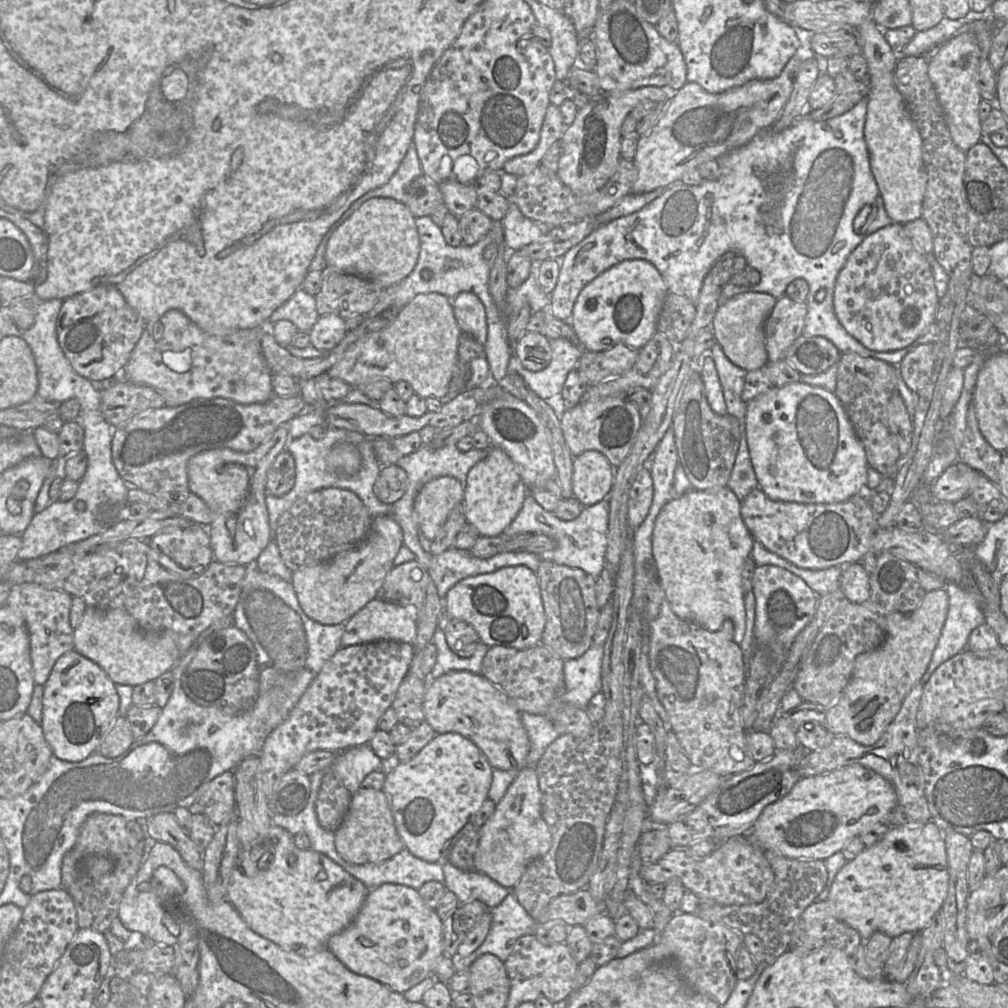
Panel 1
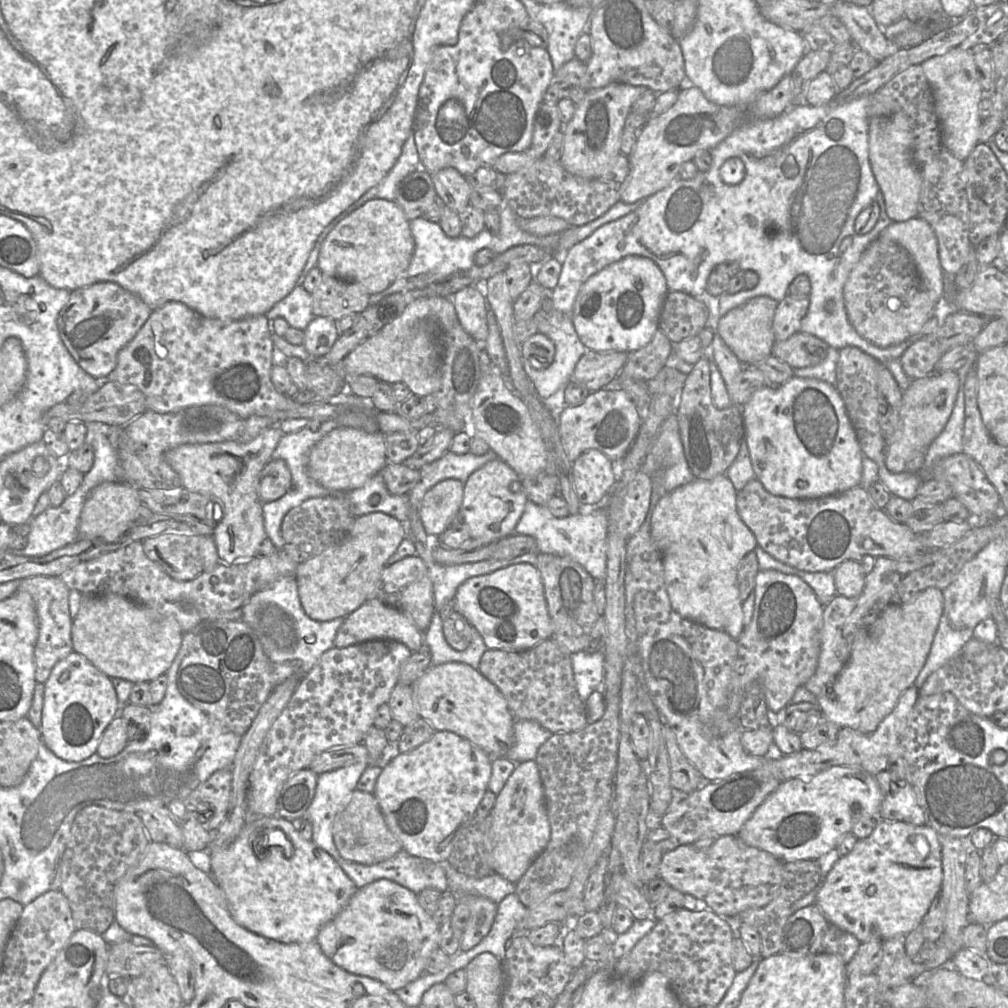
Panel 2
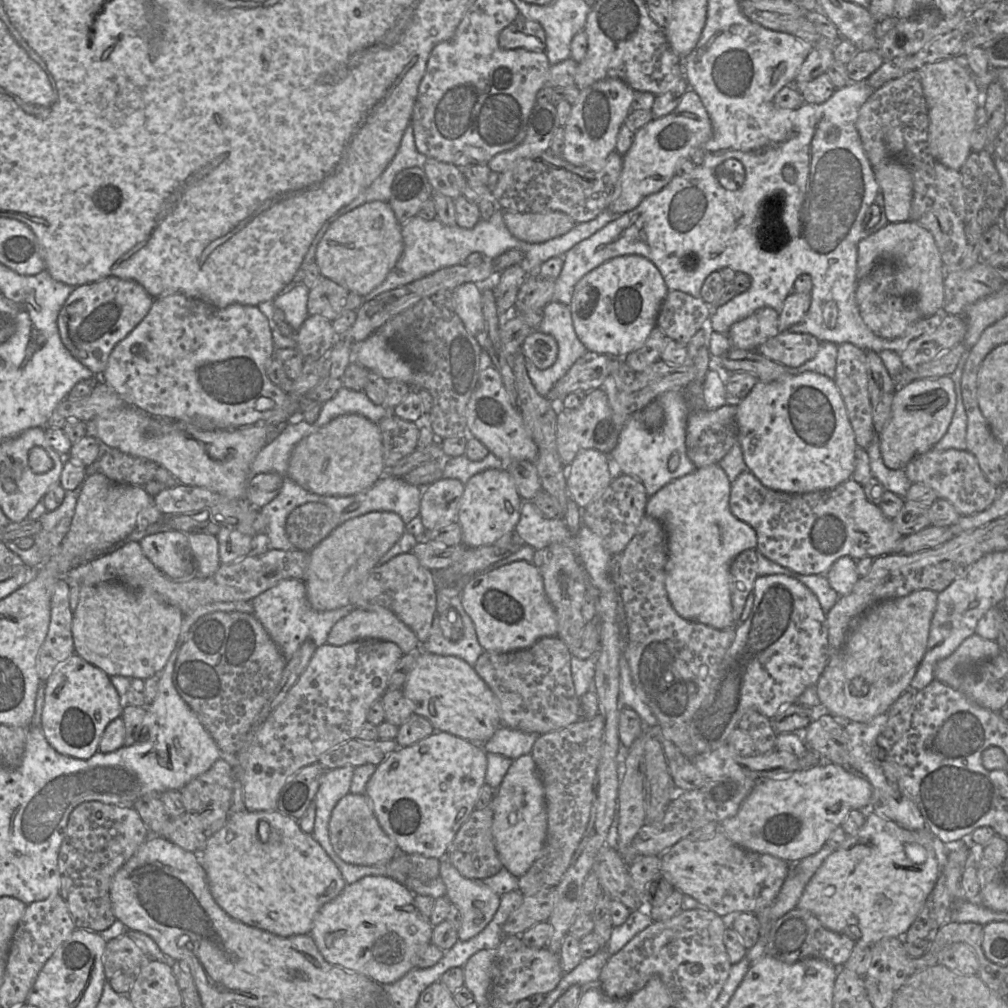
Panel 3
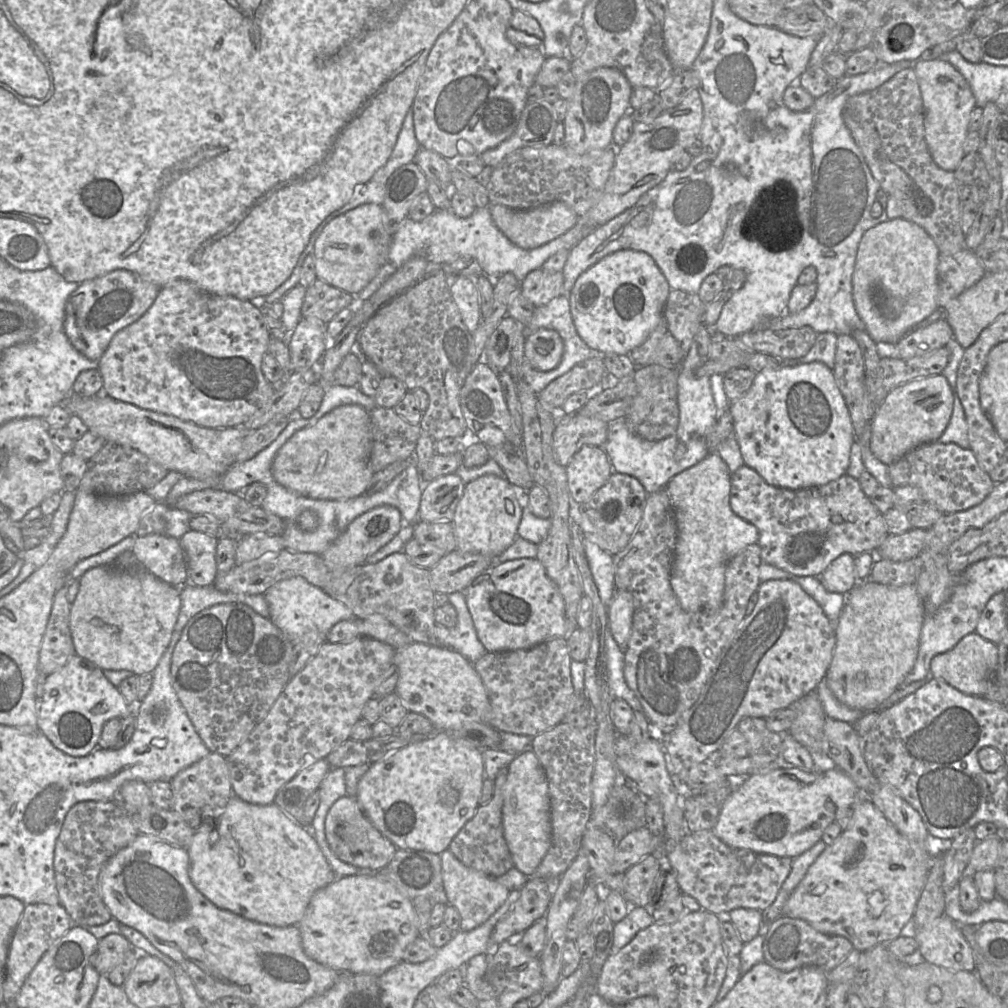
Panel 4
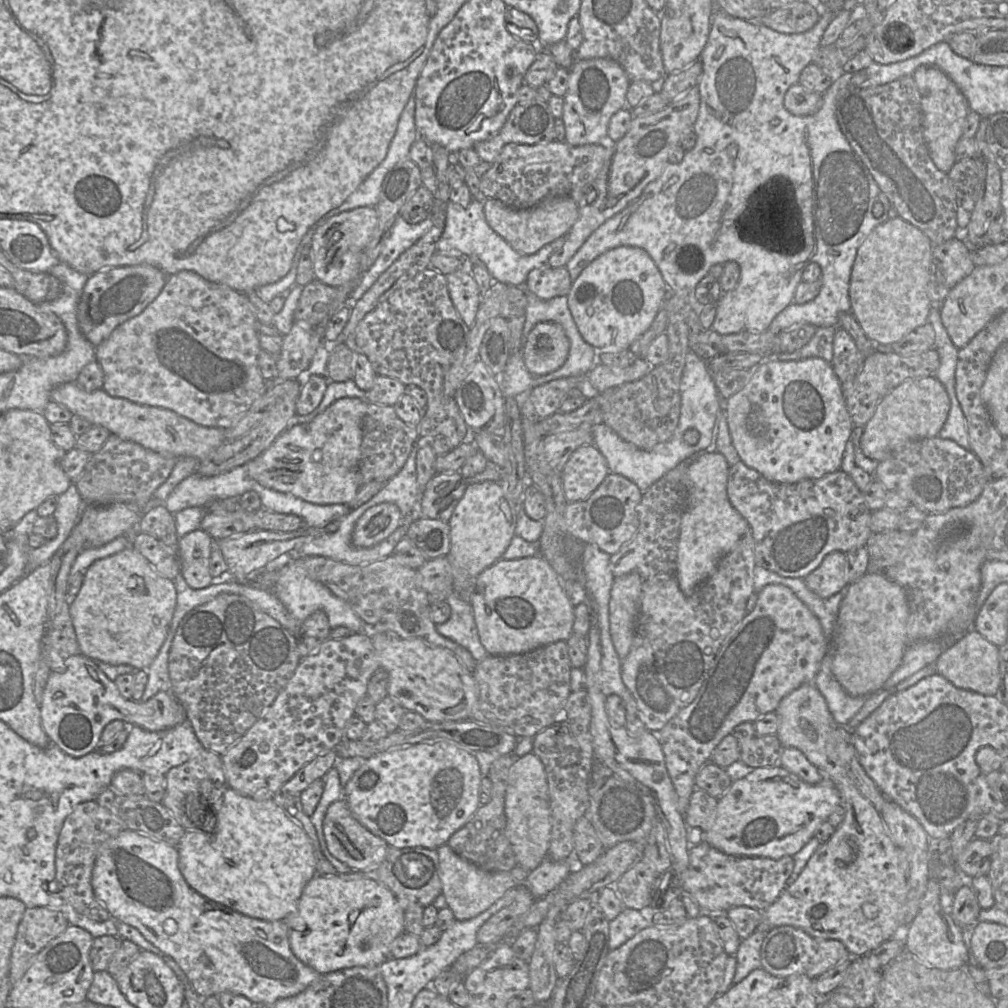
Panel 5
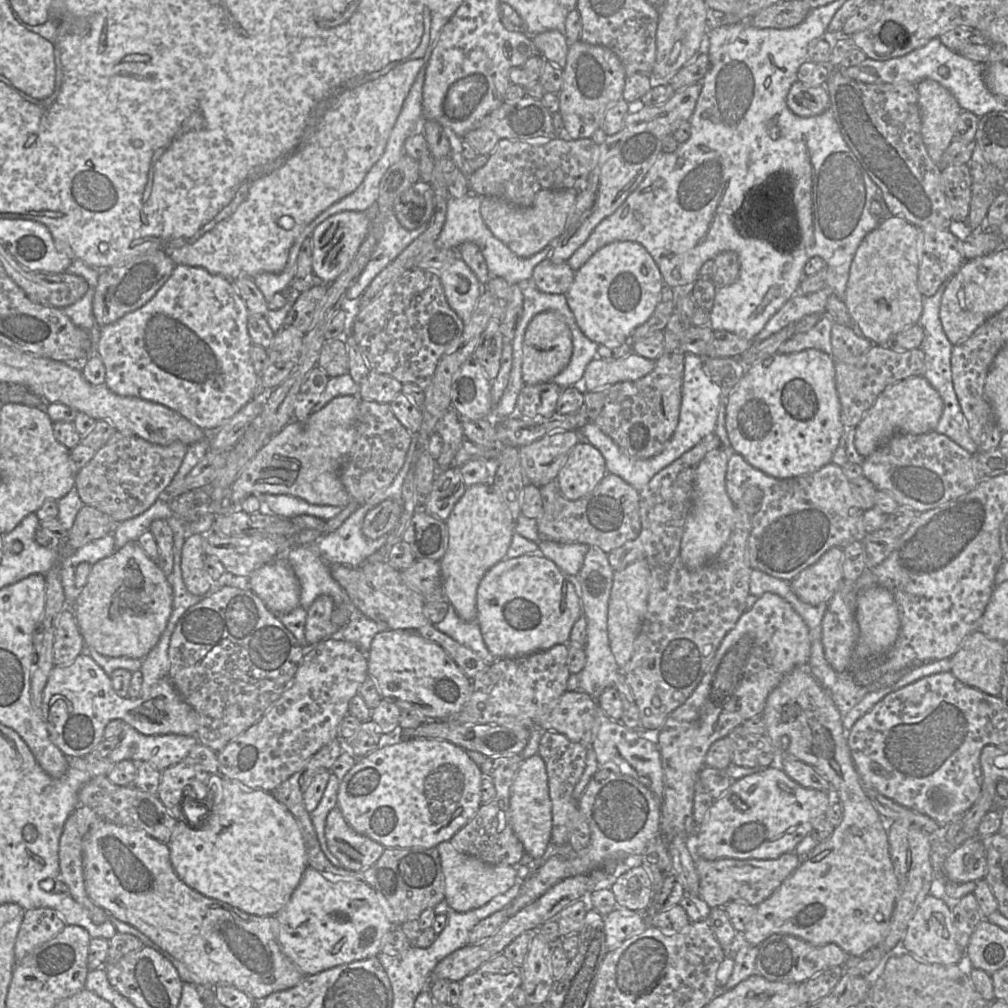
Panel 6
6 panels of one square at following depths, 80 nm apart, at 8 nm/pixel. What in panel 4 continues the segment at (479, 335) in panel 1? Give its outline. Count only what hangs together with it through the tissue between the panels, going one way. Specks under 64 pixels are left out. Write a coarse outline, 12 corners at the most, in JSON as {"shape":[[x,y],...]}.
{"shape":[[451,276],[449,289],[472,334],[481,321],[475,279]]}

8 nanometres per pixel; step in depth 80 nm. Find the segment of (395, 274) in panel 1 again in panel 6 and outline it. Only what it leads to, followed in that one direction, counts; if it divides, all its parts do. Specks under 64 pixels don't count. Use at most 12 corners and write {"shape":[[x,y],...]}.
{"shape":[[344,211],[312,233],[312,272],[332,283],[366,239],[365,212]]}

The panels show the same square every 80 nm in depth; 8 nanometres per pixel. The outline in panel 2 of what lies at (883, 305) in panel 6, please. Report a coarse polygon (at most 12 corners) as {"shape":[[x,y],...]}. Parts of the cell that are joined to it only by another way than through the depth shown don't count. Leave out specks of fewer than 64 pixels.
{"shape":[[920,217],[892,222],[877,238],[908,252],[930,298],[942,304],[937,239]]}

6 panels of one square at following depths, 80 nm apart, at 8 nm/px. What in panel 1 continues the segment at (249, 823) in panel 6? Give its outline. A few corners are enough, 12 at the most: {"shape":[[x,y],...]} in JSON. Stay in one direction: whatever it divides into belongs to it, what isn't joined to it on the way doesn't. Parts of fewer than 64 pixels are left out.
{"shape":[[272,824],[239,850],[227,899],[252,931],[311,957],[369,889]]}

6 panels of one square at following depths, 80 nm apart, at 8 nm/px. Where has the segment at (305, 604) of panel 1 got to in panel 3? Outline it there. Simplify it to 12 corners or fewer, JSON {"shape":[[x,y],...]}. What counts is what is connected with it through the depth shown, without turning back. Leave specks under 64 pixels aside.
{"shape":[[369,512],[309,552],[304,584],[323,612],[350,594],[404,532]]}

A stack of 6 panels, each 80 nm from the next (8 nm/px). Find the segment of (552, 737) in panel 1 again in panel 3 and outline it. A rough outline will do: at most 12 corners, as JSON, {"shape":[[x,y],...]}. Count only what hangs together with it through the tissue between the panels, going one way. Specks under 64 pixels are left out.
{"shape":[[500,726],[483,748],[514,761],[539,735]]}

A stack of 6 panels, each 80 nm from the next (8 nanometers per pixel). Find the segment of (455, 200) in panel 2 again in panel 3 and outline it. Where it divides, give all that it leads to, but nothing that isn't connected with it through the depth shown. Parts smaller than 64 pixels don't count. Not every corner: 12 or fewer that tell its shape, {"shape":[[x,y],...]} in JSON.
{"shape":[[425,157],[434,190],[453,200],[467,181],[457,166]]}

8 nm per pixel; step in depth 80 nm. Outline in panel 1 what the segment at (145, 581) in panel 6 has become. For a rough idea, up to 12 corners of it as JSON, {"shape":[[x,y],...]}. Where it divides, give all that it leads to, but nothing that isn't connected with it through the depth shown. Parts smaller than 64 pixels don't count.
{"shape":[[87,606],[74,650],[114,684],[154,681],[181,657],[169,632]]}

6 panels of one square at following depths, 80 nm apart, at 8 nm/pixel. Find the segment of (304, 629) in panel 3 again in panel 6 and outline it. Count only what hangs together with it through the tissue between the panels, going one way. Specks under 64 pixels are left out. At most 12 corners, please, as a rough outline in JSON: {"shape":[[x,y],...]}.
{"shape":[[315,545],[292,547],[287,562],[307,610],[328,595],[334,608],[357,608]]}

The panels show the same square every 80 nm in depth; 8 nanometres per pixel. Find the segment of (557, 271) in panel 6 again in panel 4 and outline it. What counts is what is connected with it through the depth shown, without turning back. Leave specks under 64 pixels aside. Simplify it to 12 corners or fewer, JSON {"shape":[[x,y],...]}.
{"shape":[[539,268],[519,288],[540,307],[563,295],[562,272]]}

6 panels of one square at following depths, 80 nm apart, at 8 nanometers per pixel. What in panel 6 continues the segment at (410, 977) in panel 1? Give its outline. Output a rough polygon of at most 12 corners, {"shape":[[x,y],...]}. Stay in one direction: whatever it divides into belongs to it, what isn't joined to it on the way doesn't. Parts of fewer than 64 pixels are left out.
{"shape":[[305,869],[276,913],[304,975],[378,956],[393,927],[363,881]]}

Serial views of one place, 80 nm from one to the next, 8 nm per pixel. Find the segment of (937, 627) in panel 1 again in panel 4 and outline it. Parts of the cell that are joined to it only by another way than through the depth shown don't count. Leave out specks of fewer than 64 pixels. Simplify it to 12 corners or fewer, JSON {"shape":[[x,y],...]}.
{"shape":[[858,581],[825,680],[873,711],[904,685],[926,613],[915,585]]}

